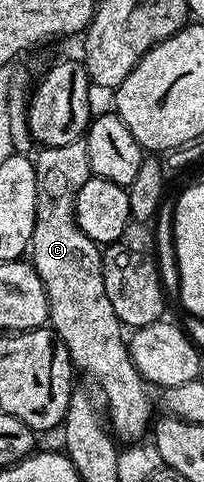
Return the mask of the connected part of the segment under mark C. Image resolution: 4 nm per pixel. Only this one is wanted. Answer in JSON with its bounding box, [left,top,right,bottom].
[29,141,153,441]

